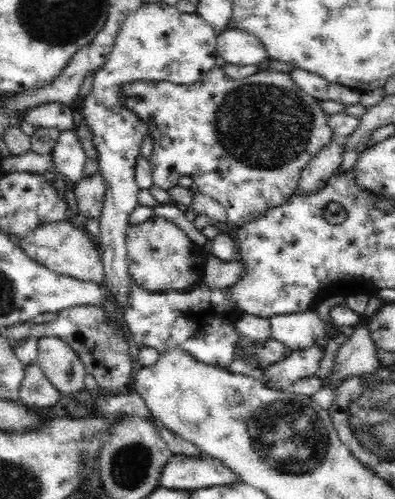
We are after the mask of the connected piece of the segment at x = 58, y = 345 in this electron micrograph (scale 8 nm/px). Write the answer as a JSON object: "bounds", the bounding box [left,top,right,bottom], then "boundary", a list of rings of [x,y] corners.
{"bounds":[38,337,84,395],"boundary":[[[54,337],[39,338],[38,358],[45,378],[61,395],[84,389],[84,365],[65,342]]]}

